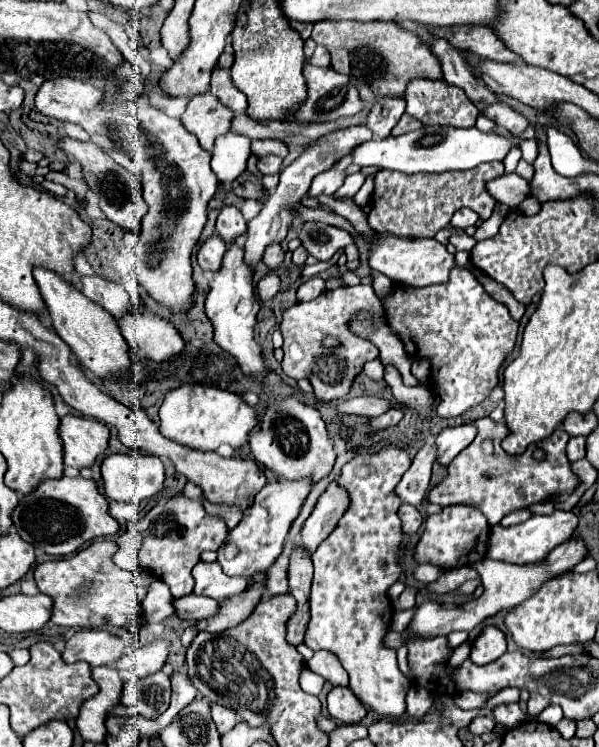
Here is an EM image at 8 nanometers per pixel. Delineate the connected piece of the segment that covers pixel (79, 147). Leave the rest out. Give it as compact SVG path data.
M63 136L57 140L57 148L61 148L69 158L77 160L81 164L81 170L85 174L85 182L89 188L99 196L99 208L105 212L105 216L115 222L117 226L139 234L141 218L147 212L147 204L143 202L143 186L141 186L141 176L125 170L119 166L101 146L95 142L83 142L75 140L69 136Z

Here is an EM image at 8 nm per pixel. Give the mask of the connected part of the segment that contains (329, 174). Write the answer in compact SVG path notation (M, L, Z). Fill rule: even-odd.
M351 156L343 158L343 162L339 162L339 166L333 166L327 172L321 172L313 178L313 184L307 192L309 198L319 198L319 196L331 196L345 180L345 168L351 164Z

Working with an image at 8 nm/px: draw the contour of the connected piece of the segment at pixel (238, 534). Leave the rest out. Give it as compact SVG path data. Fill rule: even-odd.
M277 482L267 484L257 496L253 506L245 512L243 520L229 532L225 546L219 548L217 562L228 576L253 578L257 572L265 572L283 552L285 536L291 528L291 522L297 518L305 496L309 494L311 482Z

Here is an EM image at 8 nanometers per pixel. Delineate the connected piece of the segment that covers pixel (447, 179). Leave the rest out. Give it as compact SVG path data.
M489 162L475 170L451 170L441 174L403 174L391 170L379 170L373 178L371 212L367 214L369 226L375 232L391 232L399 238L431 238L441 228L451 226L455 210L468 207L479 214L481 220L488 219L495 208L495 198L487 192L487 182L505 174L503 162Z

